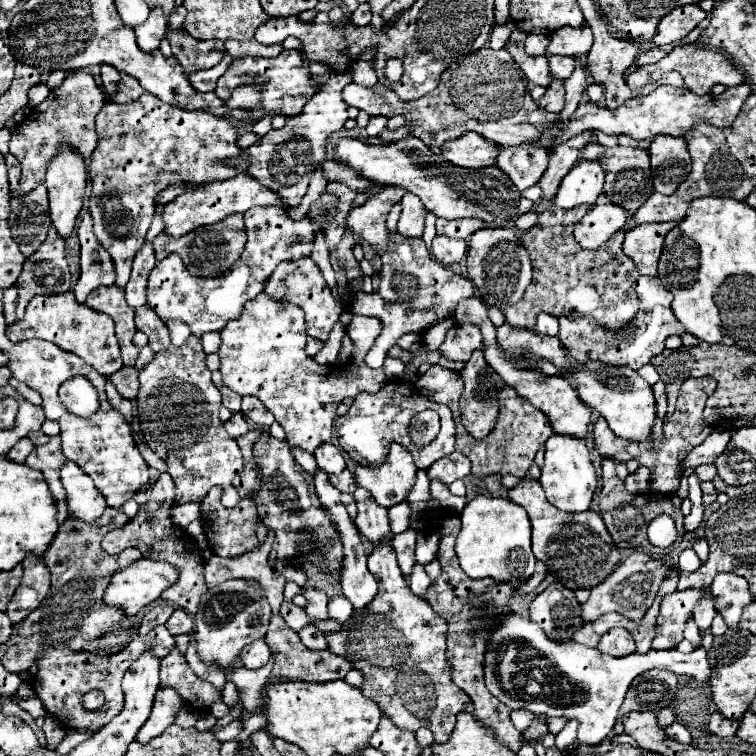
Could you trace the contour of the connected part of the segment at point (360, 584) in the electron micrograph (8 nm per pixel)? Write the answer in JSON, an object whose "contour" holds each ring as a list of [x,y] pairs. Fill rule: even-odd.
{"contour":[[[318,471],[316,477],[314,477],[314,483],[316,483],[316,495],[320,499],[320,505],[326,509],[330,521],[334,523],[338,535],[340,535],[340,541],[342,541],[342,547],[344,547],[344,559],[342,559],[342,593],[344,597],[352,603],[354,609],[362,609],[366,607],[378,593],[378,581],[374,579],[374,575],[368,571],[366,567],[366,549],[364,549],[364,543],[362,543],[362,537],[360,537],[360,531],[356,529],[354,521],[350,519],[346,507],[342,505],[340,501],[340,491],[336,491],[330,481],[328,481],[328,475],[324,471]]]}

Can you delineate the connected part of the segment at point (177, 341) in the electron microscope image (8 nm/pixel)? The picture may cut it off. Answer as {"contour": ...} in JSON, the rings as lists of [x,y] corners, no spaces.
{"contour":[[[169,321],[166,323],[166,327],[168,327],[168,331],[170,331],[170,341],[172,341],[174,345],[182,345],[182,343],[190,337],[188,327],[186,327],[181,321]]]}

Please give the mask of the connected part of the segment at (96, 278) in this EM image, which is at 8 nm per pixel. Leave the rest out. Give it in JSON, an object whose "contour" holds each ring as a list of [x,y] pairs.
{"contour":[[[86,213],[82,217],[80,227],[78,227],[78,237],[80,237],[80,245],[82,245],[82,253],[80,253],[82,273],[74,287],[74,293],[76,293],[76,301],[84,303],[88,293],[94,291],[96,287],[114,285],[116,271],[114,271],[114,263],[112,263],[108,251],[104,247],[100,247],[96,235],[92,233],[90,213]]]}

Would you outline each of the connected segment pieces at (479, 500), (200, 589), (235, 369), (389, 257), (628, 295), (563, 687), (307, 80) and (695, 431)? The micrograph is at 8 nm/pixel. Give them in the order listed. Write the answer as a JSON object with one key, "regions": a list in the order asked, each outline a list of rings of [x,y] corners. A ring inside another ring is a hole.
{"regions":[[[[478,495],[472,499],[462,515],[462,529],[456,541],[456,553],[460,567],[472,579],[496,579],[518,589],[534,573],[536,557],[530,547],[530,521],[526,511],[510,499],[494,499]]],[[[158,507],[154,511],[146,511],[146,509],[140,511],[124,527],[107,533],[101,542],[101,547],[110,555],[118,555],[126,548],[135,547],[142,551],[142,555],[146,559],[168,561],[174,567],[178,567],[180,569],[180,579],[178,579],[178,583],[174,583],[170,589],[166,589],[162,593],[162,599],[172,601],[174,605],[178,605],[186,613],[194,615],[196,609],[198,609],[200,597],[208,591],[208,587],[204,583],[204,575],[202,575],[204,559],[202,559],[202,553],[200,553],[196,541],[184,529],[178,529],[176,525],[172,525],[172,521],[168,517],[168,509],[164,509],[164,507]]],[[[260,293],[256,299],[246,303],[236,321],[230,321],[220,331],[220,373],[224,377],[224,385],[234,393],[242,397],[254,395],[266,405],[286,431],[290,447],[314,453],[318,445],[330,439],[336,409],[346,397],[356,397],[356,393],[378,393],[388,381],[386,373],[364,365],[364,355],[374,345],[380,329],[382,327],[376,317],[354,315],[348,323],[354,359],[344,367],[318,365],[304,353],[308,337],[304,329],[304,311],[292,303],[282,303]]],[[[396,185],[384,187],[384,191],[372,195],[364,205],[354,207],[350,211],[350,217],[346,221],[346,227],[352,233],[358,233],[364,241],[368,241],[382,257],[382,271],[380,271],[380,287],[378,293],[382,299],[392,301],[392,303],[406,303],[410,307],[418,309],[432,309],[440,319],[446,319],[450,311],[456,309],[458,301],[462,297],[472,297],[474,287],[470,279],[464,279],[456,271],[432,263],[432,255],[426,249],[422,238],[402,237],[398,232],[388,233],[386,229],[386,217],[390,213],[390,207],[394,203],[400,203],[402,197],[406,195],[406,189],[400,189]]],[[[550,205],[540,217],[538,223],[528,229],[522,237],[522,245],[526,247],[532,267],[534,279],[528,285],[524,297],[504,309],[506,321],[512,327],[534,327],[534,317],[538,313],[550,313],[556,317],[594,317],[600,325],[608,329],[622,329],[632,321],[638,311],[638,297],[632,283],[638,279],[638,271],[628,255],[622,251],[624,233],[618,231],[612,239],[608,239],[596,251],[582,249],[574,237],[574,225],[586,213],[584,205],[574,209],[560,209]]],[[[514,611],[504,613],[488,639],[484,655],[486,687],[496,699],[510,709],[528,709],[534,715],[580,721],[578,733],[582,745],[596,745],[610,735],[630,683],[648,669],[668,669],[676,675],[690,675],[696,681],[710,679],[710,665],[702,647],[688,655],[676,649],[650,649],[644,655],[612,657],[576,641],[552,641],[538,623]]],[[[282,51],[274,59],[262,59],[262,57],[238,57],[230,63],[226,73],[218,79],[216,95],[220,99],[228,99],[232,95],[232,89],[240,85],[262,85],[262,99],[260,105],[254,107],[254,121],[262,119],[264,115],[284,115],[294,117],[302,111],[306,101],[318,93],[318,85],[312,81],[314,73],[310,67],[304,67],[304,57],[300,51]]],[[[700,377],[700,379],[688,379],[682,383],[680,387],[680,395],[678,395],[678,403],[676,403],[676,411],[664,421],[664,441],[662,445],[654,451],[652,445],[652,437],[648,437],[648,441],[624,441],[620,437],[616,437],[610,429],[608,423],[600,417],[594,425],[594,443],[596,449],[602,457],[608,459],[616,459],[616,461],[630,461],[630,459],[638,459],[644,467],[650,469],[652,473],[652,491],[654,493],[676,493],[680,487],[680,471],[682,471],[682,461],[688,457],[688,453],[700,445],[714,429],[704,421],[702,411],[704,411],[704,403],[706,399],[714,393],[716,389],[716,381],[712,377]]]]}

